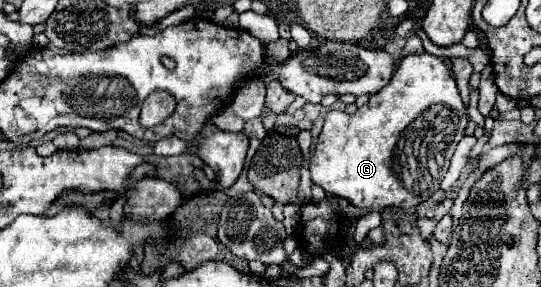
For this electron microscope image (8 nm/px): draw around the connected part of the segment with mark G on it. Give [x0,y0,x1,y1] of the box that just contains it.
[308,51,466,211]

